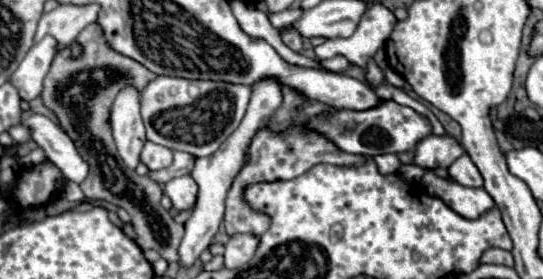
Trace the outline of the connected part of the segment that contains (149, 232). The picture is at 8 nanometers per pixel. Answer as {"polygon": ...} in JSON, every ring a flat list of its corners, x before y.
{"polygon":[[96,22,88,24,76,40,84,44,84,56,80,60,72,60,68,50,56,56,48,76,44,78,42,100,56,114,62,130,76,142,76,148,90,164,90,176,88,180,84,180,84,184,80,184,80,188,88,200,104,200,108,204,124,208,132,218,132,226,138,234,136,244,142,250,152,248,164,260,178,262,178,246,184,236,184,226,176,224,172,214,160,206,162,186,148,176,138,176,120,160,108,124,110,106,116,98,116,92,124,84,136,84,136,88,142,90,144,84,156,78,156,74,148,72,148,68,144,68,140,62,112,50,104,38,100,24]]}

